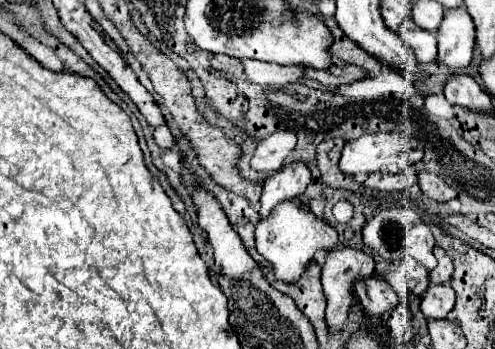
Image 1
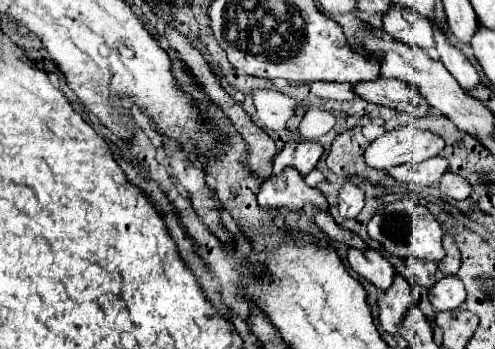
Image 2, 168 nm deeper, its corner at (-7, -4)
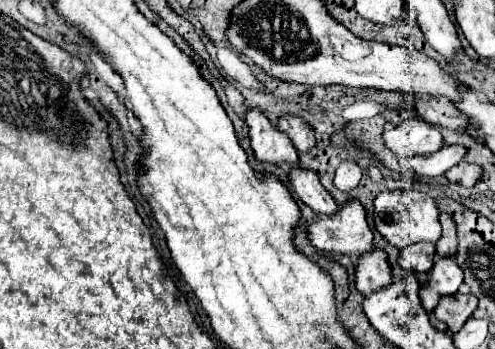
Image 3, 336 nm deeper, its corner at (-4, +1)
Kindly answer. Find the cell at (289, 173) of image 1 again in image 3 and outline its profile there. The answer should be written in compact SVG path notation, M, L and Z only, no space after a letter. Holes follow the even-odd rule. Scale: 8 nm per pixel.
M296 115L280 117L278 119L278 129L292 139L292 143L294 143L294 147L298 151L310 151L314 147L314 143L316 143L312 125L306 123L304 119L296 117Z

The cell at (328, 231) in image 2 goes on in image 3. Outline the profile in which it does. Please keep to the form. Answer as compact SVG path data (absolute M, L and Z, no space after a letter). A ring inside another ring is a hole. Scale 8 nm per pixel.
M298 165L296 169L290 169L288 177L290 177L290 185L294 187L294 193L310 209L314 209L314 213L324 213L324 215L336 213L338 205L334 203L332 195L322 187L318 175L312 169L306 169L306 167Z

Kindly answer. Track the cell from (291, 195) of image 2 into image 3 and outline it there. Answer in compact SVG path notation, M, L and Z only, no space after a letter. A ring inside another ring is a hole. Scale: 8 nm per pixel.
M246 105L244 121L250 129L252 149L258 161L280 167L298 165L298 153L292 141L288 141L288 137L284 137L284 133L280 133L278 127L270 123L260 107Z

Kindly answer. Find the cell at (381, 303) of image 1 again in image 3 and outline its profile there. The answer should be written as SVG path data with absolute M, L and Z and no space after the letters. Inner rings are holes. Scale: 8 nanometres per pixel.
M350 199L346 203L340 205L340 209L334 215L316 215L308 225L306 225L306 233L310 243L320 249L320 251L336 251L336 253L344 253L350 259L358 259L358 255L374 249L372 243L372 229L366 221L366 207L358 201L358 199Z

